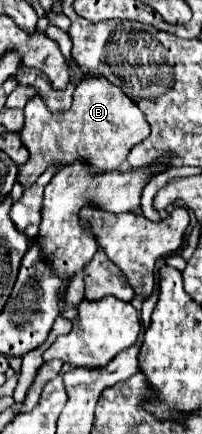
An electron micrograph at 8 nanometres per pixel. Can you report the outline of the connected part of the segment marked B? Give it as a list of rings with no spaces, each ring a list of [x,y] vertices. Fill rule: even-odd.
[[[85,76],[75,88],[69,110],[51,112],[41,96],[33,96],[27,102],[21,140],[29,150],[29,160],[19,166],[19,182],[29,188],[49,164],[57,162],[59,168],[63,168],[77,158],[83,158],[93,172],[121,168],[131,148],[143,142],[147,136],[149,122],[119,86],[113,86],[101,76]]]

